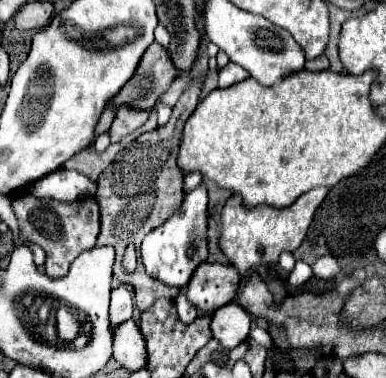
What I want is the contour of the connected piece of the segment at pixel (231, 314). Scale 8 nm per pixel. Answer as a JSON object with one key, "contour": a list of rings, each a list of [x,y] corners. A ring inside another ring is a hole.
{"contour":[[[231,301],[213,313],[211,333],[215,339],[221,341],[225,351],[229,351],[249,337],[249,325],[251,315],[235,301]]]}

